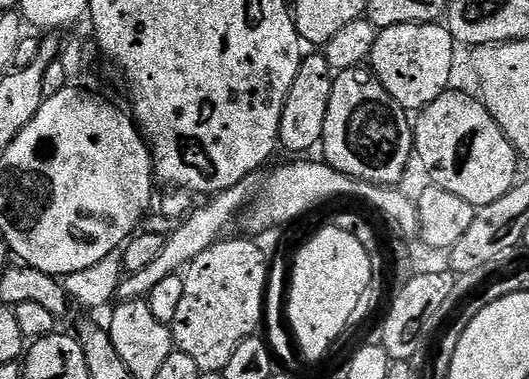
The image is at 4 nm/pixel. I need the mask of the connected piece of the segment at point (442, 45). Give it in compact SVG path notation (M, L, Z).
M413 22L381 31L368 62L380 84L392 96L392 100L407 112L418 112L422 107L432 104L432 100L445 94L451 85L454 50L456 51L455 40L445 25Z

